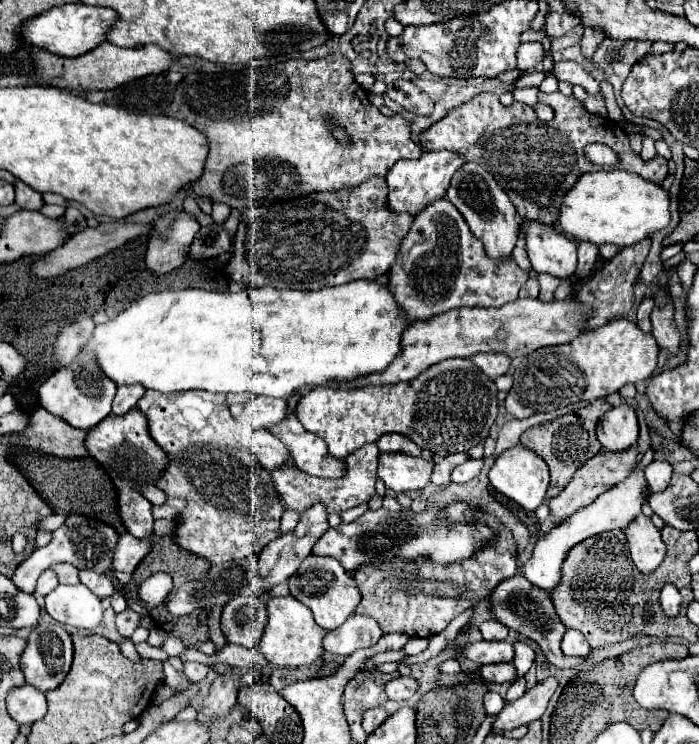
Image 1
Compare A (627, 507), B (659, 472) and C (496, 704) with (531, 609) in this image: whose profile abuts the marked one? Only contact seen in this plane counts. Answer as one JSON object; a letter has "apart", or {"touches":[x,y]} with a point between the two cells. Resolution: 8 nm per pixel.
{"A":{"touches":[534,584]},"B":"apart","C":"apart"}

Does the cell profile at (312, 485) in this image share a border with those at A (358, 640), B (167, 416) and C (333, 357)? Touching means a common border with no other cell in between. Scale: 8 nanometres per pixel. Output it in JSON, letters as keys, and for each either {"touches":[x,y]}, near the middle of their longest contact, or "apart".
{"A":"apart","B":{"touches":[276,491]},"C":"apart"}

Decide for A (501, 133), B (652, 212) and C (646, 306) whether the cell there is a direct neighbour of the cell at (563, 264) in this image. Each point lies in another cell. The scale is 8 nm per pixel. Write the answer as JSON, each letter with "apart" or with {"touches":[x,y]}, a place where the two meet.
{"A":{"touches":[540,221]},"B":{"touches":[564,232]},"C":"apart"}

